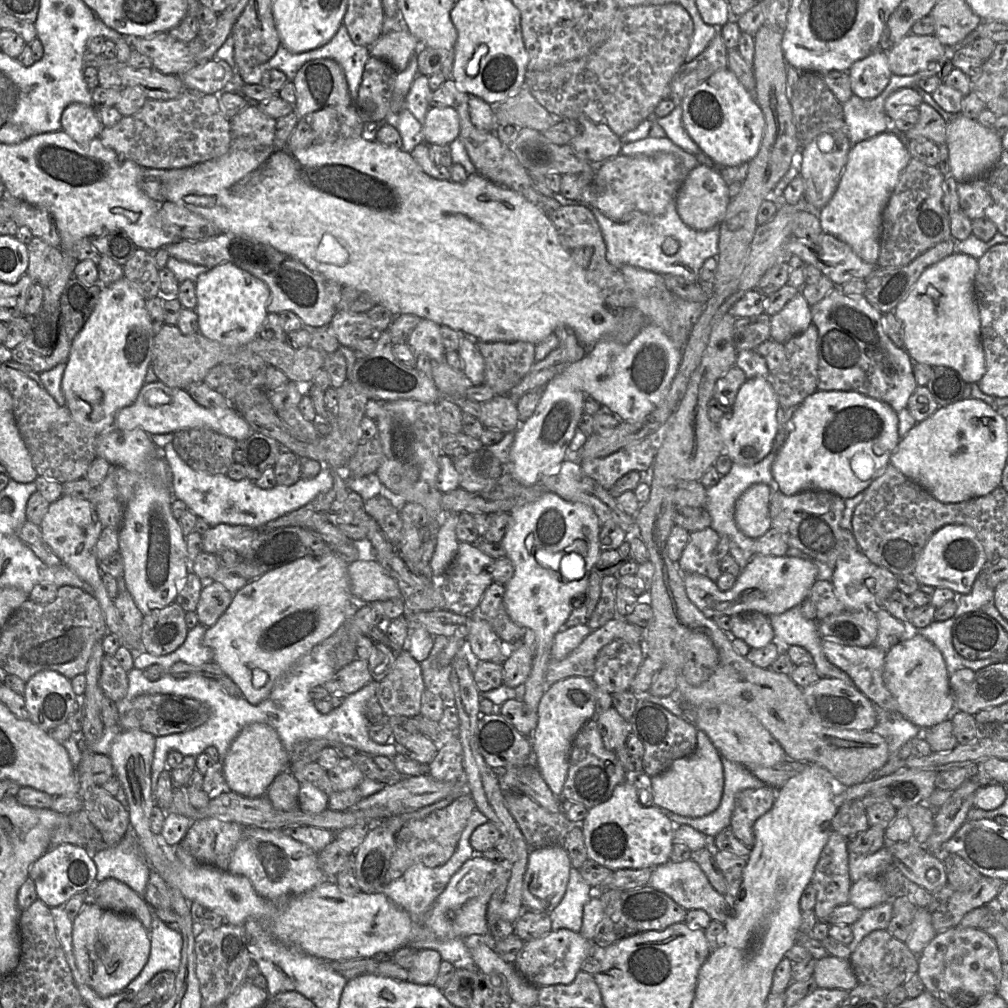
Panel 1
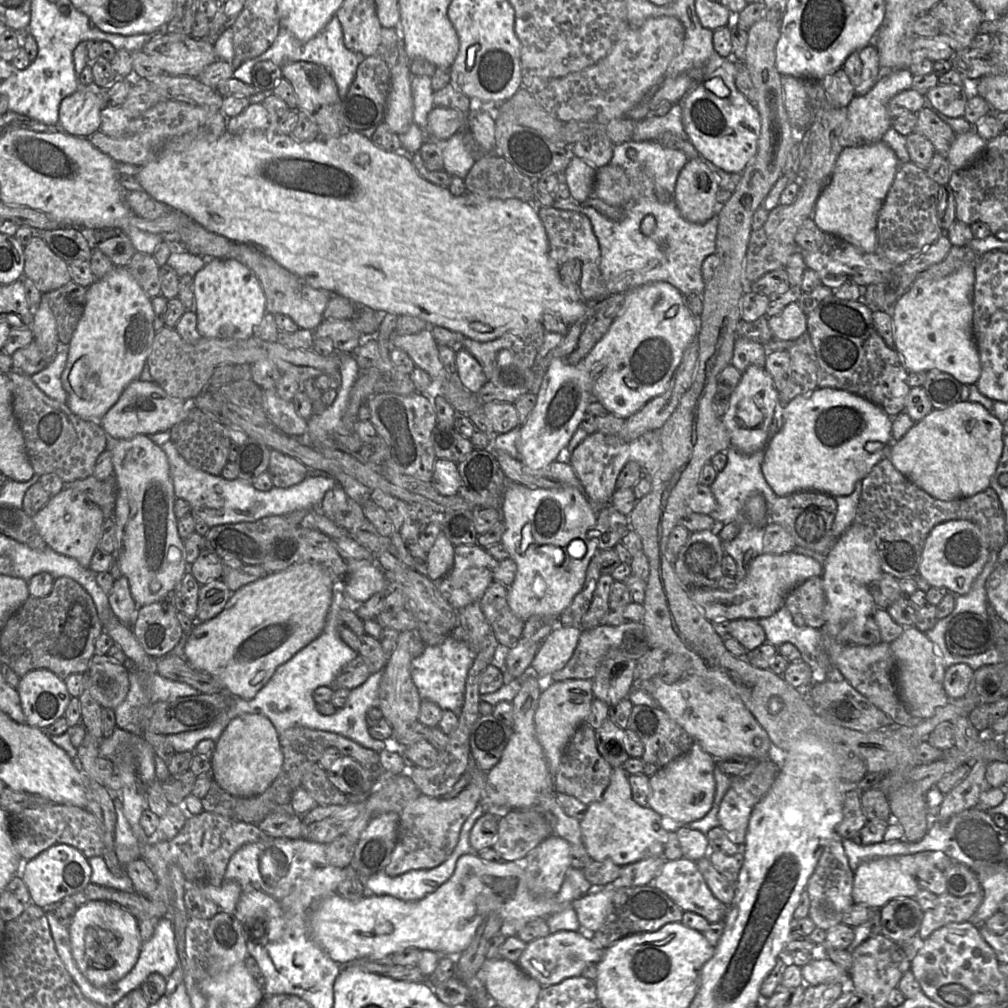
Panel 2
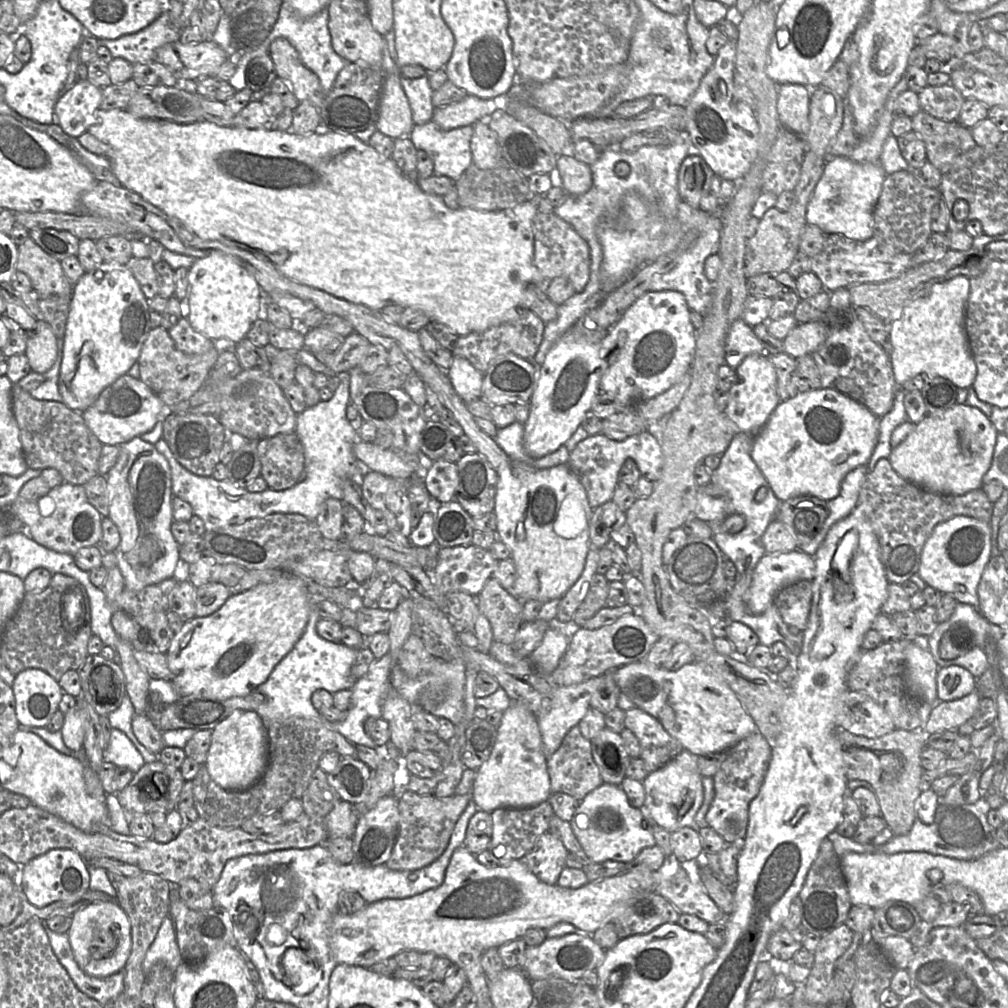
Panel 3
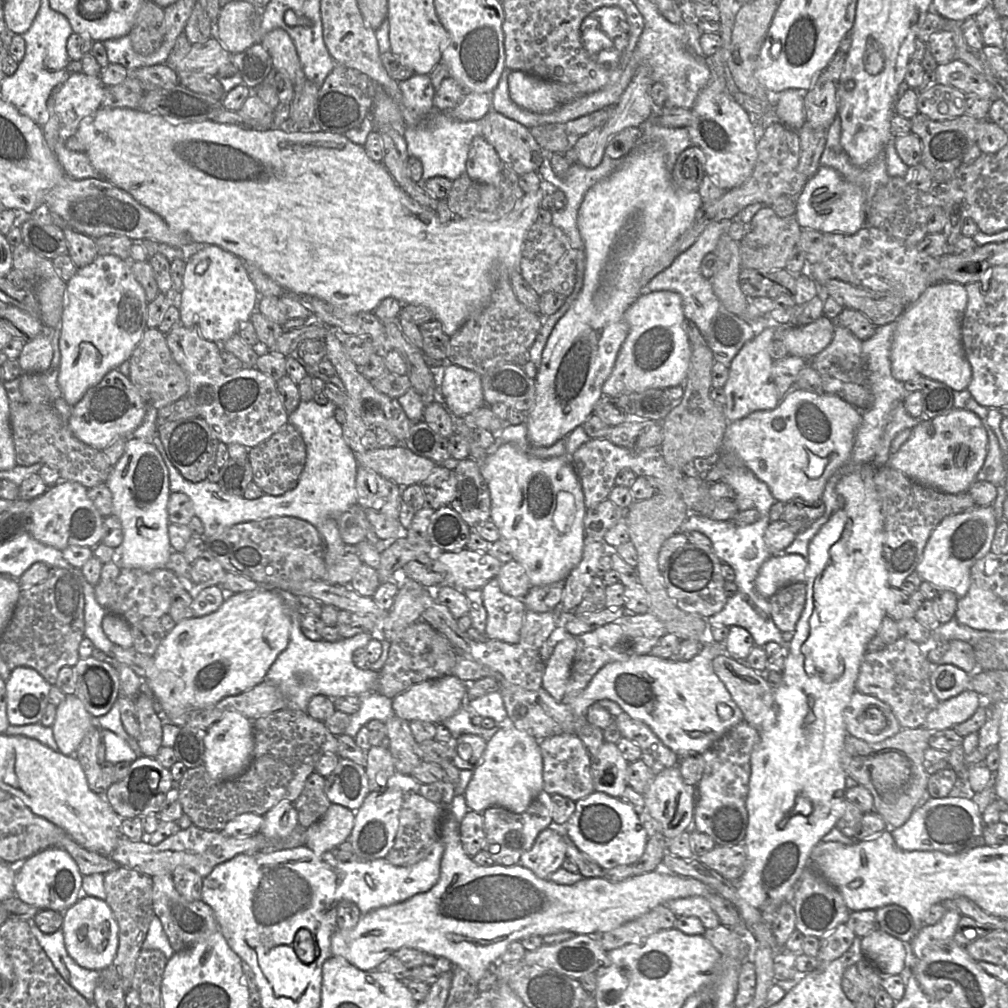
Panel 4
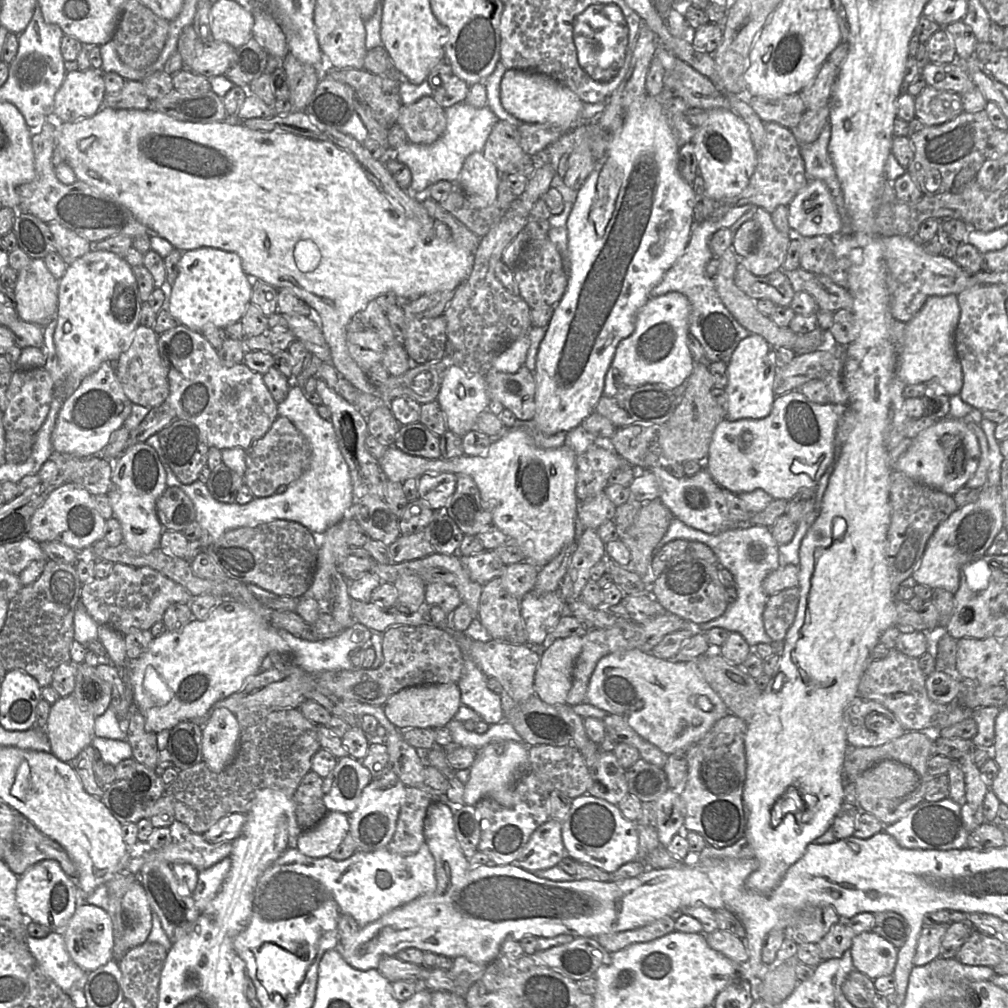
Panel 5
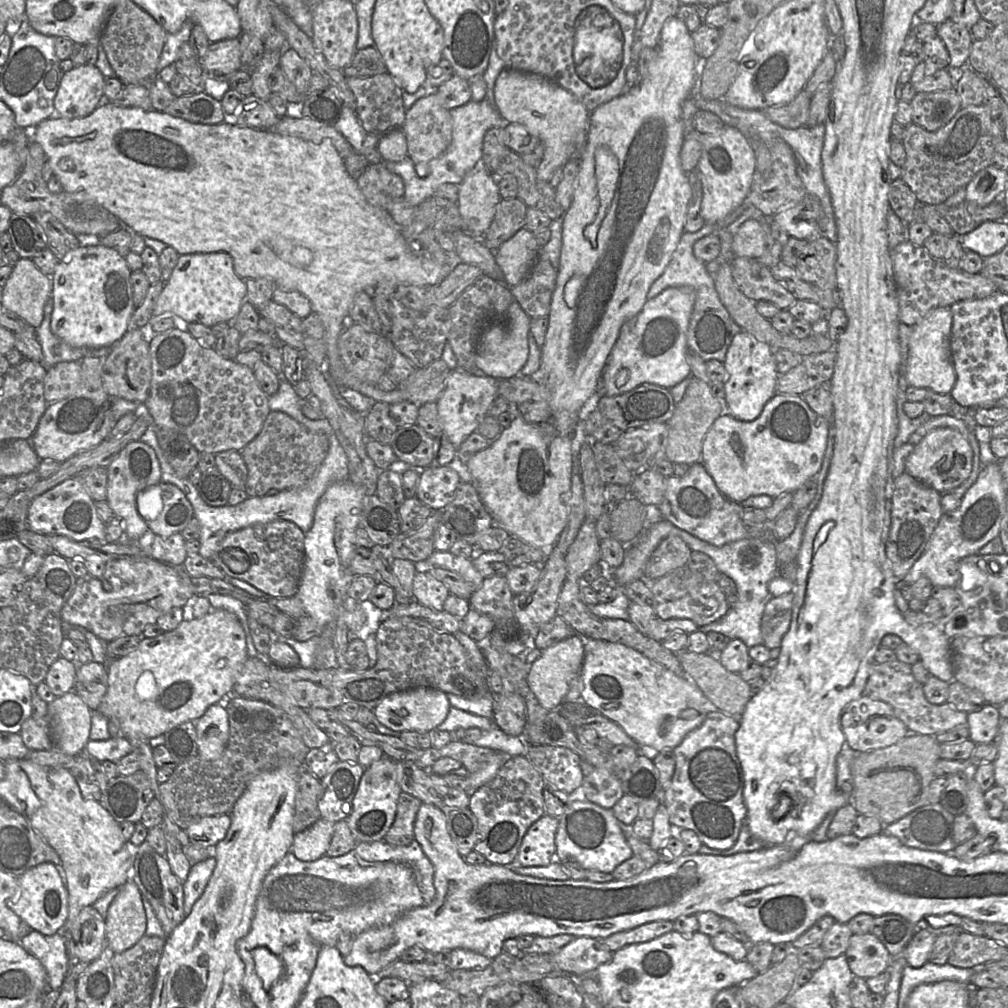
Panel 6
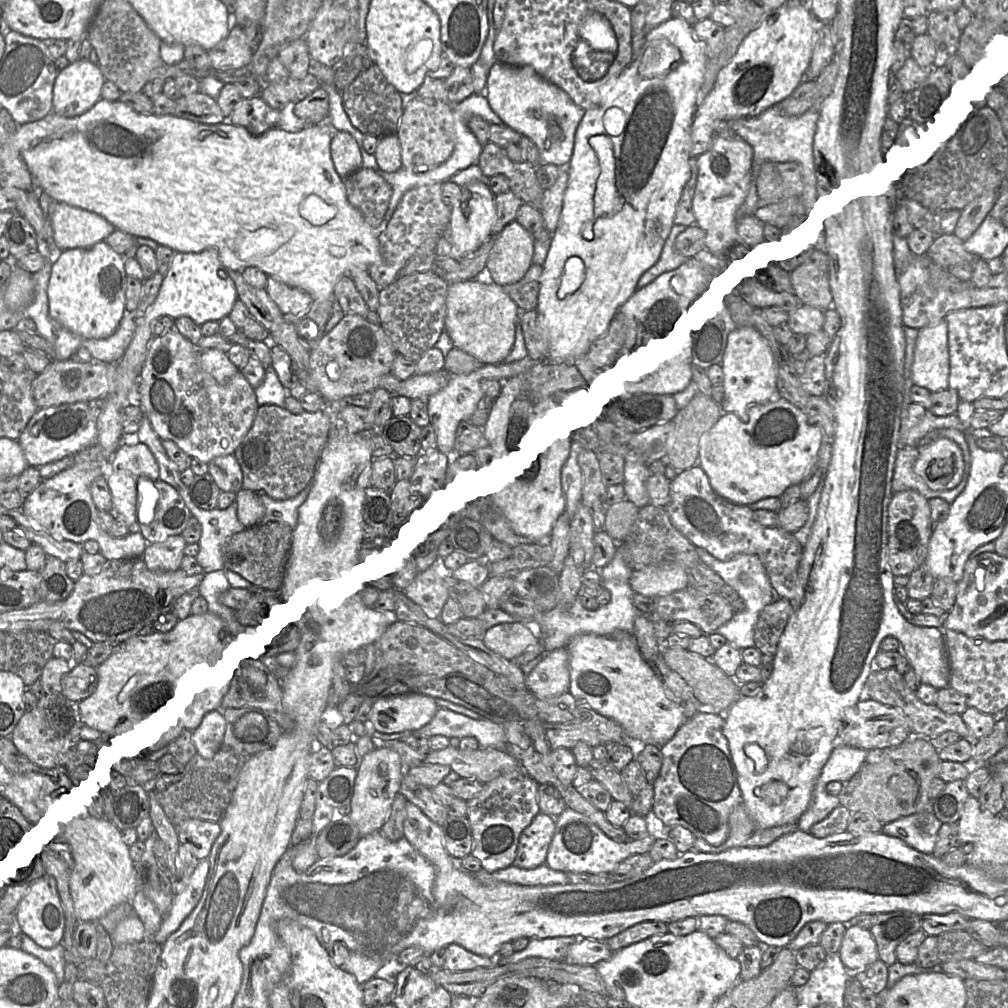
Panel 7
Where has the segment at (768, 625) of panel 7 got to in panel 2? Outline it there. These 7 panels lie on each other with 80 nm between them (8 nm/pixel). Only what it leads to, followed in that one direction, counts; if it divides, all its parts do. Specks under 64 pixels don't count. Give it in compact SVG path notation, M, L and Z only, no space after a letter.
M812 577L796 586L785 598L784 607L792 617L801 614L805 626L821 629L825 624L825 593L821 577Z

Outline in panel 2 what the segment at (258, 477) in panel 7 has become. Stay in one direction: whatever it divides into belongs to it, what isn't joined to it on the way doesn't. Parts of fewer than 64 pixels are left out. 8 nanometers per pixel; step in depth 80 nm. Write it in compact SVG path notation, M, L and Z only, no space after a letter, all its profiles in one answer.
M271 450L267 472L274 487L289 488L296 485L306 478L308 471L296 458L278 450Z

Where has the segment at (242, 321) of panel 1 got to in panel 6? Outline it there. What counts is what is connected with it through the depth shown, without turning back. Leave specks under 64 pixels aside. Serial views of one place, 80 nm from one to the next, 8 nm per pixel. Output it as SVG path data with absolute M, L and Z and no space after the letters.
M225 252L184 254L179 256L170 279L164 283L152 317L171 314L182 325L200 323L207 327L222 322L233 323L246 296L246 281L236 274L233 259L229 254Z

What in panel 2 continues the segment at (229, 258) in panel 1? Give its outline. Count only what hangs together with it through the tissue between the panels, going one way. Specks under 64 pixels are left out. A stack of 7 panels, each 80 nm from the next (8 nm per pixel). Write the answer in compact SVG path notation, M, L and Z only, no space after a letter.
M236 244L235 253L240 256L240 263L249 268L260 281L266 298L266 312L285 314L292 318L299 328L309 330L314 330L324 320L323 312L332 292L312 287L272 258L244 244Z

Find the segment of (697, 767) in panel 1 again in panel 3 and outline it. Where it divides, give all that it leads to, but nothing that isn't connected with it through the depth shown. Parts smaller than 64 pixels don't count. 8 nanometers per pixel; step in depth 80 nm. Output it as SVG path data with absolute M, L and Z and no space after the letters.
M683 750L663 767L649 773L644 779L644 810L649 820L670 833L692 826L704 799L703 777L697 768L698 755Z

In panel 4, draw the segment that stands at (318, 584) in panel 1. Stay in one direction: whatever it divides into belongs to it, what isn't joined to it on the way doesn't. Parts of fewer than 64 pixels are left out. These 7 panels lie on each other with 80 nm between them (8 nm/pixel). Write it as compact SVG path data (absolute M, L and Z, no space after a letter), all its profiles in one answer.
M261 588L236 593L225 599L211 614L192 617L168 632L153 655L153 665L143 678L161 707L163 722L189 709L215 704L227 696L240 694L265 679L277 656L287 647L291 628L289 608L276 593Z

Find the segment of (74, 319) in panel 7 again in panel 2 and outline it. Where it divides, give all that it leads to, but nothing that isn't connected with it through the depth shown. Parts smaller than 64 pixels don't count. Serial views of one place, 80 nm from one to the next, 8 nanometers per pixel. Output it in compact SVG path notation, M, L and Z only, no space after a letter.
M115 266L88 287L85 310L68 344L67 362L61 375L62 386L67 393L66 404L73 413L99 423L125 388L134 380L139 380L156 332L153 318L151 299L126 267Z

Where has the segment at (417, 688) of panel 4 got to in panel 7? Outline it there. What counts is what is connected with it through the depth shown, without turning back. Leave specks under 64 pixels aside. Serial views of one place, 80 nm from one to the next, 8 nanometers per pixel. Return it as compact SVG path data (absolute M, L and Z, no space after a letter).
M420 693L387 696L372 703L369 722L381 733L415 731L428 724L438 708L434 697Z

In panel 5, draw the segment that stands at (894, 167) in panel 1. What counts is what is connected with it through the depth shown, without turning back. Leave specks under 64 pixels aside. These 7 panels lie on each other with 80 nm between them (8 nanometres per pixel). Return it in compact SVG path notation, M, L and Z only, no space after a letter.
M810 179L788 204L788 222L793 235L834 237L843 232L843 220L826 183Z

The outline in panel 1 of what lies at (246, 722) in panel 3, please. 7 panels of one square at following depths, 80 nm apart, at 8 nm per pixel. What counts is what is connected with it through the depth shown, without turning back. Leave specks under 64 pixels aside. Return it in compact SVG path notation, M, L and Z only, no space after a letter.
M265 723L245 726L222 759L223 776L229 790L250 798L264 796L274 779L286 769L290 769L289 753L276 730Z

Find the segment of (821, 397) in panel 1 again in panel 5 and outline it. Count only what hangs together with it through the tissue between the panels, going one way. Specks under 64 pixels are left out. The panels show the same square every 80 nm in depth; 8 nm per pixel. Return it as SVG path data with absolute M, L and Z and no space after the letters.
M800 390L776 396L771 412L764 418L736 421L724 418L718 423L704 461L705 469L720 487L736 495L762 489L773 499L790 500L802 489L816 488L834 460L834 441L841 416L842 407L814 403Z

